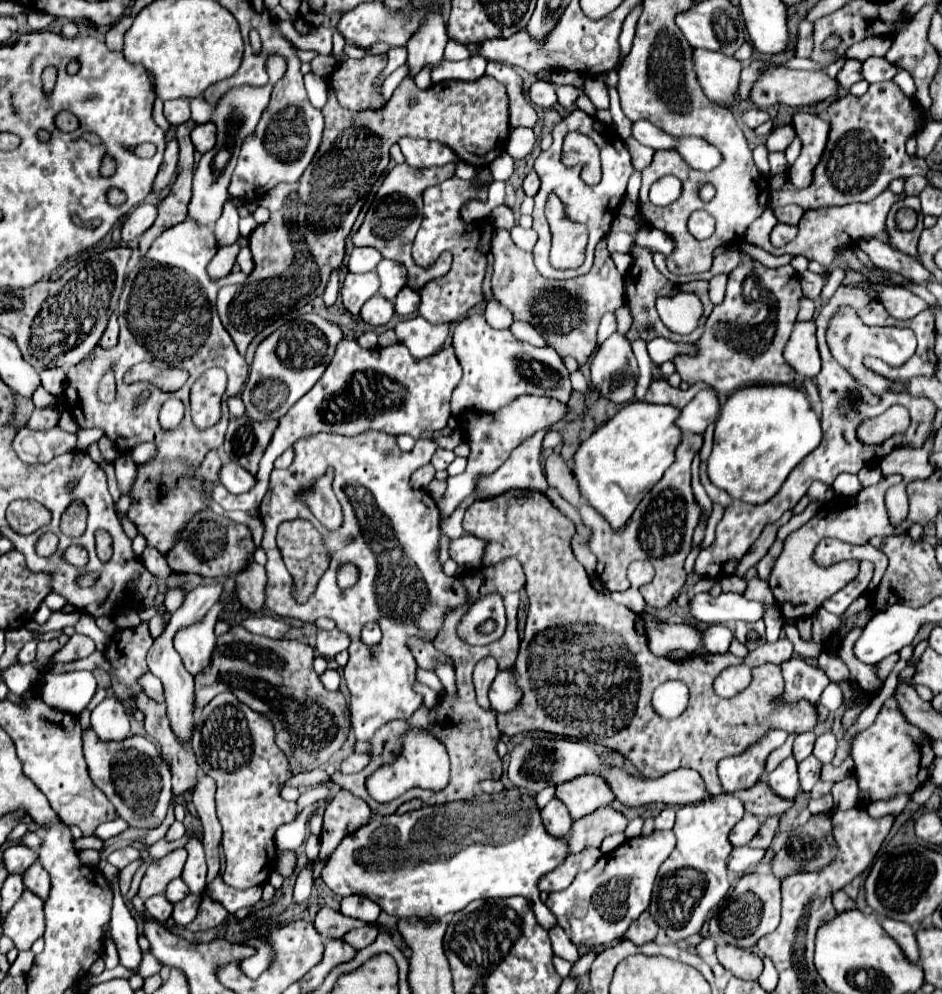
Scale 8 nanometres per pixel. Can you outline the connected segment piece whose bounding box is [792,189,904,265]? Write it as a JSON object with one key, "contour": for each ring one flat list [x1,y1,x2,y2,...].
{"contour":[[886,189,884,193,880,193,876,199,868,201,868,203,850,203,850,205,842,205,842,207,810,209,800,219,798,235,792,241,792,251,798,251,798,255,804,255,818,263,830,265,834,261,834,253,836,253,838,245,844,245,850,241,852,241,852,245,856,245,856,241,860,241,862,237,882,235,884,221,886,221,886,215,888,215,892,203,896,203,902,197,904,197,904,193,894,195,890,189]]}

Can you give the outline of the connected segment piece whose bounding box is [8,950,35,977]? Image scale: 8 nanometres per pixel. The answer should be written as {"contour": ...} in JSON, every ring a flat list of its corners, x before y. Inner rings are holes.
{"contour":[[31,950,20,953,20,955,16,957,16,961,10,965,8,973,10,973,12,977,18,977,18,975,26,975,26,973,28,973,28,969,32,967,32,959,34,959,34,957,35,955,32,955]]}

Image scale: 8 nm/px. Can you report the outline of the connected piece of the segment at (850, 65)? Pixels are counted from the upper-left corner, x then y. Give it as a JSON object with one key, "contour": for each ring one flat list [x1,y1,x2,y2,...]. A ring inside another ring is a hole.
{"contour":[[848,59,844,63,844,67,838,71,836,81,840,83,840,87,848,89,850,85,854,85,856,81,862,81,862,63,858,59]]}

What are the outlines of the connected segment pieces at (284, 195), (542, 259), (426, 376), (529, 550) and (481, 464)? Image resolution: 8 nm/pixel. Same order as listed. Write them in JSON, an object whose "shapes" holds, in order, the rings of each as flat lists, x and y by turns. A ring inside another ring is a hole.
{"shapes":[[[410,77,402,79,402,83,394,89,388,105,380,111,362,111,352,113,342,109,334,99,332,87,328,95,328,103,322,107,324,115,324,135,312,165,304,171,304,175,292,185,278,185,270,189,258,205,270,211,270,219,258,225,250,233,250,251,254,257,254,271,242,285,222,287,218,293,218,315,224,329,236,343,236,349,244,355,252,339,270,323,288,315,294,309,302,309,312,299,320,297,326,289,330,275,340,269,344,259,344,241,368,197,370,187,376,179,384,173,390,161,390,147,398,143,400,137,414,137,414,139,432,139,448,145,460,161,468,161,482,169,490,165,496,157,504,153,508,141,508,95,502,83,494,77,480,77,478,81,442,81,432,85,426,91,420,91]],[[574,109,568,113,568,117,564,117,554,129,552,129,552,135,554,135,554,143,550,145,550,149,546,151,540,151,540,155,536,157,534,161,534,171,538,173,540,177,540,191,536,193,534,201,534,229,538,233,538,241,534,245,534,265,538,269,538,273,546,279,554,279,554,281,566,281,566,279,574,279,574,277,580,277,584,273,590,271,592,267,592,259,594,259,594,247,596,243,608,235,610,231,610,225,614,221,614,217,618,215,618,207,622,203,622,197,626,195,626,183,628,183,628,177,632,173,632,163,630,163,630,153,624,145,624,141,618,137,618,133,614,133,612,127,600,123,598,119,586,115,584,111,580,109],[568,131,580,131,584,135,588,135,590,139,594,139,594,143,600,147,602,151,602,181,596,185,596,187,588,187,584,185,584,181,580,179,580,175,576,173,576,169,572,167,564,167,562,161,560,161,560,149,562,149,562,139],[550,193,556,193,560,197,560,201,564,203,564,215,566,219,574,221,574,223,584,223,588,227,588,245,586,245,586,259,584,263,578,267,578,269,570,269,570,271,556,271,550,267,548,263,548,255,550,255,550,243,552,243,552,235,550,235,550,227,548,227,548,221,544,217,544,199,550,195]],[[352,339,340,341,340,345,336,345,336,357,332,357,328,369,324,371,324,377,320,377,320,381,312,387,312,393,304,395,278,421,272,441,260,461,256,473,256,485,248,493,232,495,222,487,222,484,216,484,214,501,222,505,226,511,258,509,264,493,268,491,268,477,274,467,274,461,300,437,316,435,320,431,336,433,336,435,356,435,368,429,378,429,392,435,406,433,418,439,422,435,444,429,452,415,450,413,452,389,458,385,460,377,462,377,462,369,452,347,444,347,422,361,414,361,412,355,408,353,408,347,402,343,392,347,362,349],[356,373,364,373,364,387,360,391,360,399,354,403,352,383]],[[512,489,490,499,480,499,470,505,462,525,466,533,476,533,476,537,486,541,482,561,484,567,494,565,506,557,516,557,526,573,526,593,530,599,530,609,524,639,520,643,520,653,516,663,512,665,512,673,516,673,516,685,520,685,524,697,520,699,520,709,514,709,512,713,497,713,497,726,504,735,512,737,516,733,540,729,578,741,586,739,592,743,602,743,606,747,618,749,624,757,628,757,644,777,662,777,664,773,670,773,678,767,690,767,704,777,710,795,720,795,722,785,716,773,716,765,722,757,742,753,748,745,764,737,768,729,780,727,792,733,814,731,816,707,808,701,780,707,778,711,770,705,770,701,784,689,780,665,768,663,754,667,754,679,750,683,750,689,744,689,732,699,720,699,712,689,712,681,716,679,720,669,738,663,734,661,734,655,706,653,698,657,688,657,688,661,672,661,668,657,652,655,644,637,640,615,632,613,620,603,614,603,610,597,598,595,592,589,590,581,586,579,586,571,576,561,570,549,570,539,576,531,574,523,564,517,544,493],[668,679,688,681,690,691,688,709,678,719,670,721,662,719,652,709,654,689]],[[524,395,524,397,516,397,516,401,510,401,506,407,490,413,490,411,468,411,460,417,460,429,464,429,464,437,466,443,470,447,470,455,468,455,468,467,464,473,454,475,448,479,448,487,444,491,444,497,438,503,440,509,440,517,446,519,456,505,474,491,476,481,482,475,490,475,494,473,508,457,510,453,530,435,534,435,538,429,544,429,548,425,556,425,560,419,564,419,566,415,566,405,562,405,556,399,550,397,538,397,538,395]]]}

